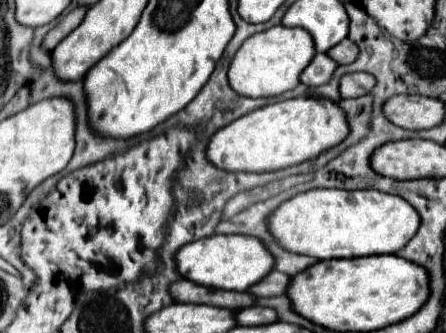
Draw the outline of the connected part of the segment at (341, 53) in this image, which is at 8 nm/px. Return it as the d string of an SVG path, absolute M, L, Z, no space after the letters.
M345 38L345 40L341 40L337 46L333 46L327 54L329 54L337 64L351 64L351 62L357 58L359 48L357 48L349 38Z

